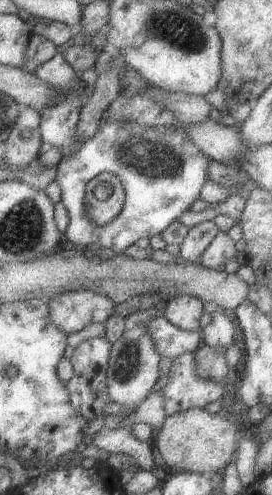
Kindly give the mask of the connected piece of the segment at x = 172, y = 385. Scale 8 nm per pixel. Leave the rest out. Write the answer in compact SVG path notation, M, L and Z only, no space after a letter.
M189 352L174 358L169 374L163 379L167 416L192 408L205 408L225 394L225 386L215 380L205 380L197 372L196 353Z

